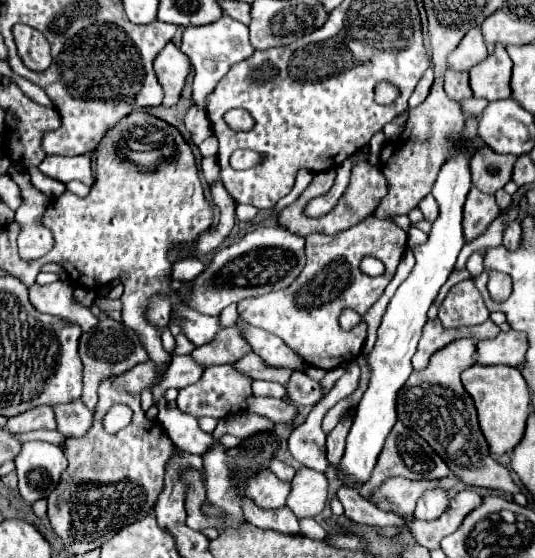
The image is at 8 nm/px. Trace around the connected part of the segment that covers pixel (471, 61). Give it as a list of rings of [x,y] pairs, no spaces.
[[[471,28],[467,36],[459,42],[455,52],[447,56],[447,66],[455,68],[455,72],[467,72],[471,66],[475,66],[479,60],[487,58],[487,48],[483,44],[483,36],[479,28]]]

